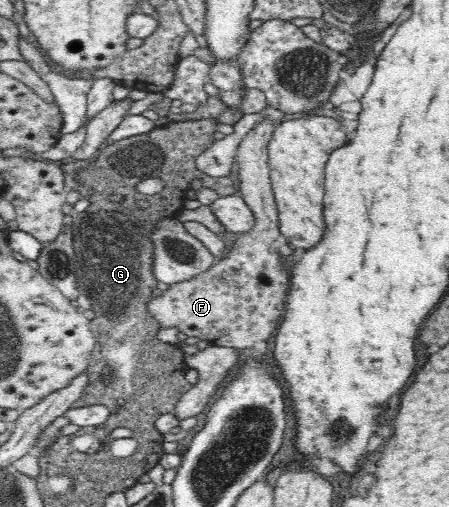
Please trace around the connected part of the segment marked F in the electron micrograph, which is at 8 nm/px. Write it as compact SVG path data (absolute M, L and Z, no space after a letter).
M270 118L261 120L249 130L243 138L237 150L236 161L239 164L239 178L241 190L239 196L247 203L253 213L253 228L247 233L239 234L233 242L230 250L225 250L223 259L218 259L207 271L183 280L175 282L163 290L160 295L147 300L145 311L159 324L159 328L175 328L187 336L195 336L199 340L206 340L217 347L251 348L255 342L263 342L271 336L271 332L277 328L279 318L285 311L285 298L290 286L290 275L287 274L283 264L284 258L272 247L273 242L282 238L278 221L278 208L274 200L268 168L268 145L271 141L276 126Z

